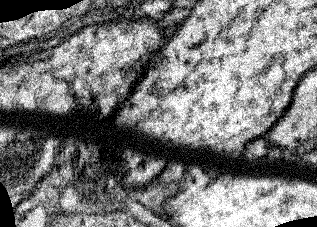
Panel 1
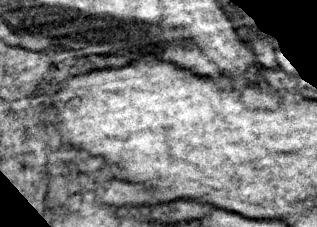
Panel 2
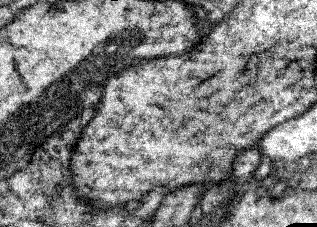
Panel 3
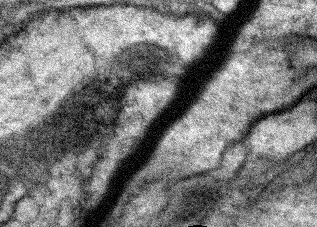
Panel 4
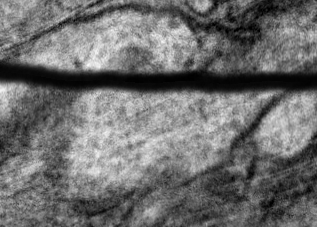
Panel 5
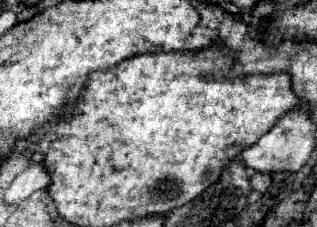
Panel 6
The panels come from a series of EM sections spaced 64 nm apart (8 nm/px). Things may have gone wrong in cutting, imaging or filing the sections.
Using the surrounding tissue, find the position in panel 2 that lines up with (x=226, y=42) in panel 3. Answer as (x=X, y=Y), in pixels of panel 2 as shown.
(x=257, y=116)

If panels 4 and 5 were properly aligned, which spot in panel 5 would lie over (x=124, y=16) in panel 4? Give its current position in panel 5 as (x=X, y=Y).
(x=110, y=21)

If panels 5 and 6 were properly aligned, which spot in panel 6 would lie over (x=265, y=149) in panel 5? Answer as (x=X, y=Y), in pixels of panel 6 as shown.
(x=265, y=161)

